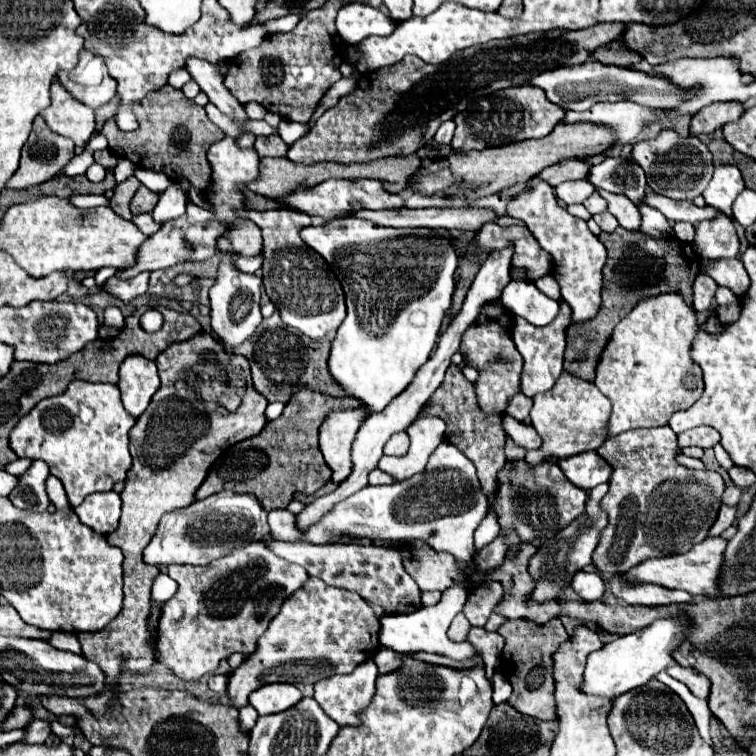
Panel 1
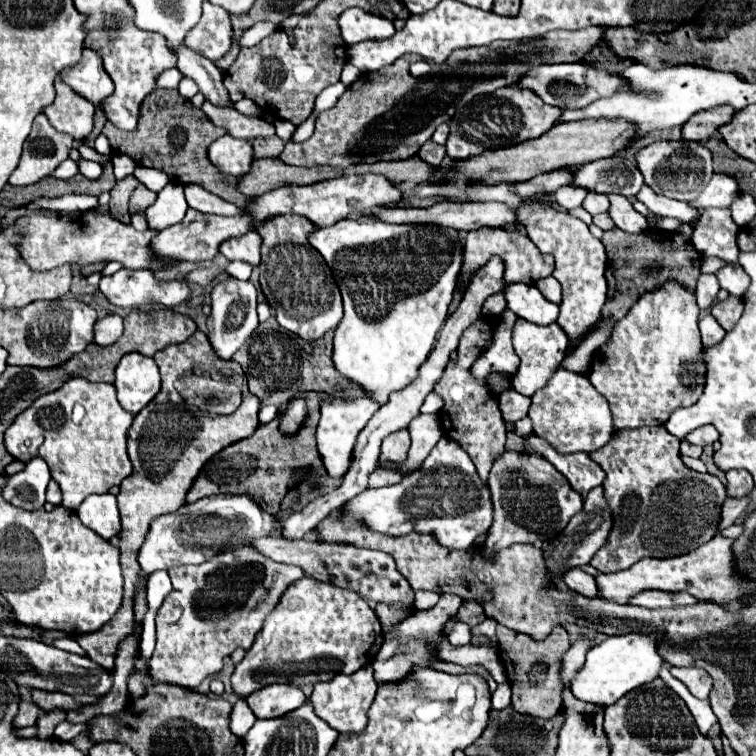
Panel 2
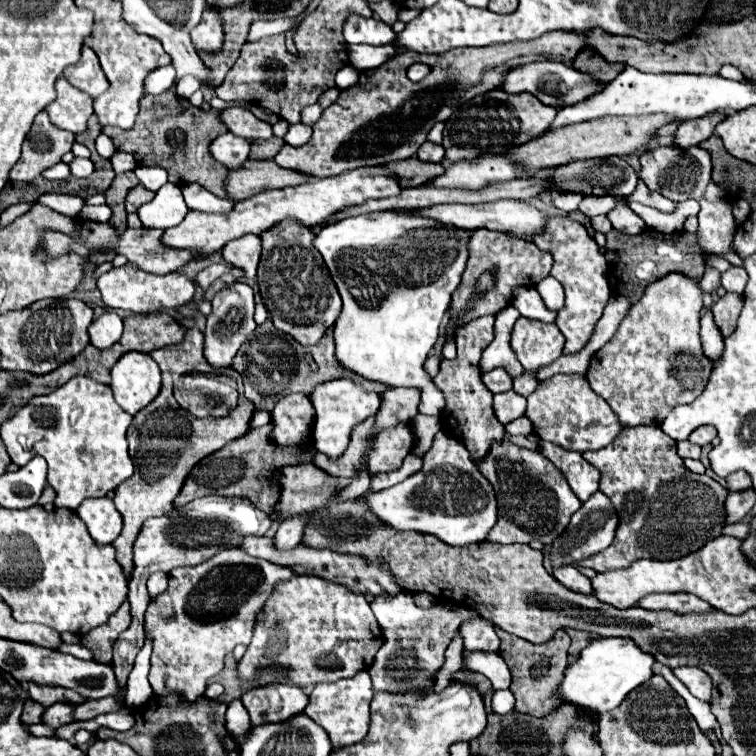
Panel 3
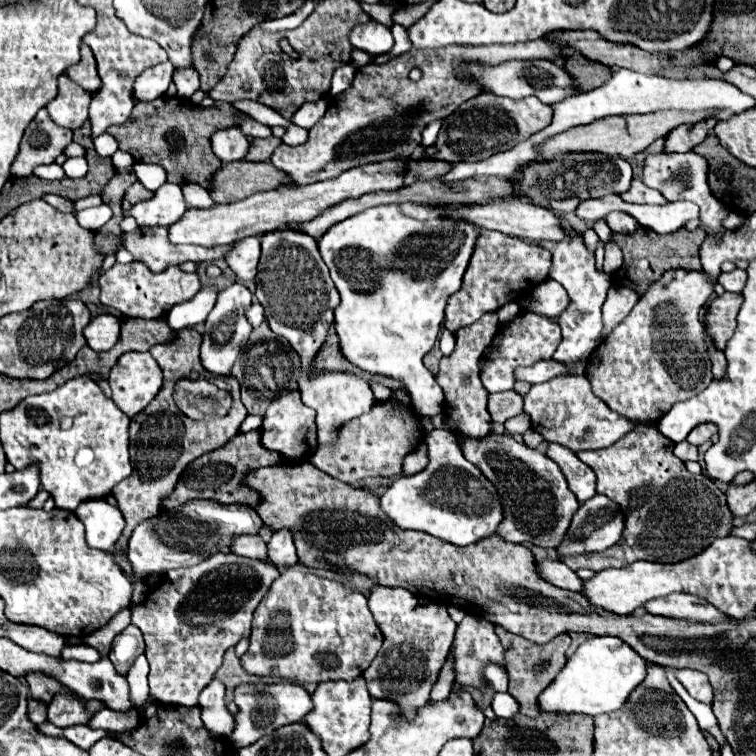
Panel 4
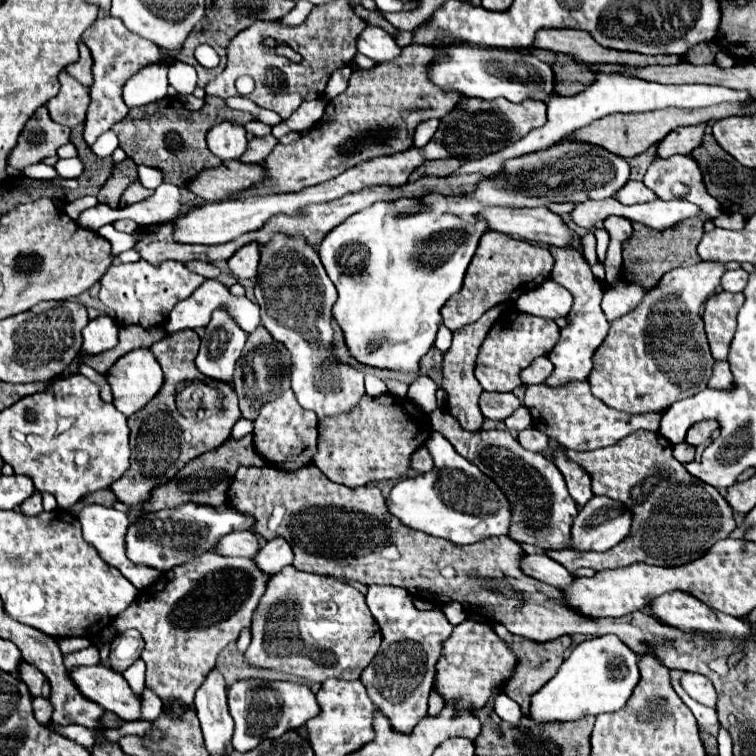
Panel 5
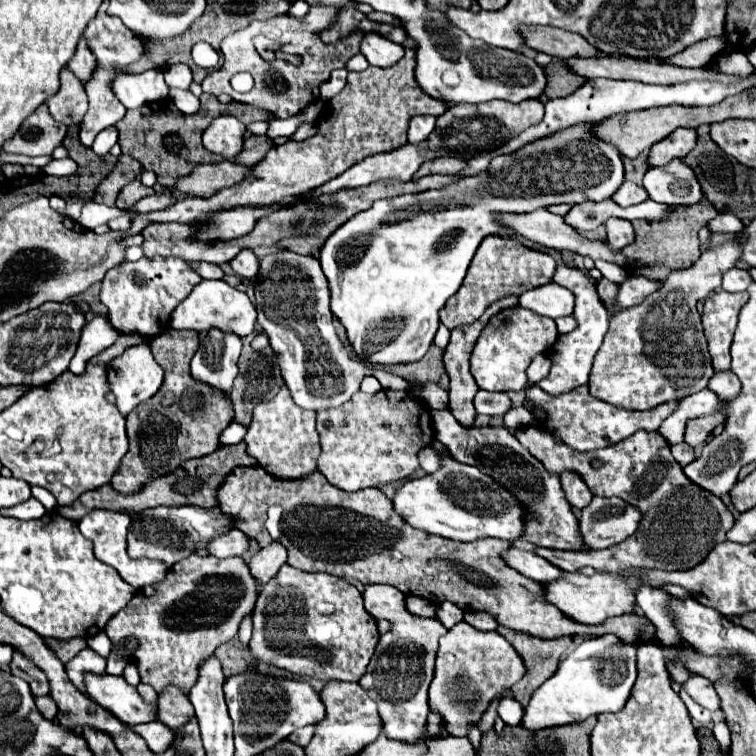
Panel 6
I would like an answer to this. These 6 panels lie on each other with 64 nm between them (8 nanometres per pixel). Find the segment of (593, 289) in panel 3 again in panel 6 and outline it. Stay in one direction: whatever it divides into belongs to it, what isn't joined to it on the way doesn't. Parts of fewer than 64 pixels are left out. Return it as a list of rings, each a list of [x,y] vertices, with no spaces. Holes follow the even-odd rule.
[[[558,264],[556,274],[554,274],[554,282],[568,288],[576,296],[574,316],[576,316],[578,326],[570,334],[558,336],[556,344],[546,352],[546,356],[552,360],[552,370],[536,386],[542,388],[544,392],[548,392],[550,396],[560,396],[560,394],[566,394],[566,392],[570,392],[578,386],[584,386],[588,382],[588,374],[590,374],[590,368],[592,368],[594,354],[598,352],[598,348],[602,344],[602,338],[608,330],[608,312],[606,312],[606,308],[602,306],[602,302],[598,298],[596,286],[580,270],[570,268],[566,264]]]

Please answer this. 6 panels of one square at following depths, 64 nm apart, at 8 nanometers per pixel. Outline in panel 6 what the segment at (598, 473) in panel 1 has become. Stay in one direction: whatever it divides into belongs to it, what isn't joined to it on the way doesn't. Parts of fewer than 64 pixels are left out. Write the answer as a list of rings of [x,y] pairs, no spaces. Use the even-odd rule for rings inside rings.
[[[564,472],[560,476],[560,484],[562,484],[562,490],[566,494],[566,500],[570,502],[572,508],[582,510],[582,508],[586,508],[590,504],[592,492],[588,490],[588,486],[584,486],[584,482],[582,482],[582,478],[578,474]]]

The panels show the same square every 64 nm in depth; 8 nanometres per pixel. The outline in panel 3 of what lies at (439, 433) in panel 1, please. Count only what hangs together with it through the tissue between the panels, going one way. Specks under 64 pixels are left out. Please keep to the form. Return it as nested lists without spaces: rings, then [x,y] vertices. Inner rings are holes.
[[[418,414],[412,420],[412,428],[416,432],[416,446],[414,446],[414,454],[426,454],[426,450],[432,446],[432,438],[434,434],[440,430],[440,418],[438,416],[424,416]]]

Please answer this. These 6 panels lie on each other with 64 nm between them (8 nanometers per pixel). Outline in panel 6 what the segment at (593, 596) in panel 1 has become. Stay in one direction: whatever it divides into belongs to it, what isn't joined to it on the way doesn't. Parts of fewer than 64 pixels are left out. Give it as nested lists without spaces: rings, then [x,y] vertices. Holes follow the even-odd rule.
[[[510,548],[504,558],[508,560],[510,568],[516,568],[520,574],[524,574],[526,578],[532,578],[536,582],[548,582],[548,580],[556,580],[556,576],[562,574],[560,568],[552,566],[548,560],[536,556],[534,552],[524,552],[518,548]]]

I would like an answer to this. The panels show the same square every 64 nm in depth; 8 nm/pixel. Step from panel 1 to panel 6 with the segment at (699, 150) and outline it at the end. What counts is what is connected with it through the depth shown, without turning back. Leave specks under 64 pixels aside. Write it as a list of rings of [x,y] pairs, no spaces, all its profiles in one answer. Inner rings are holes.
[[[672,160],[662,168],[650,168],[644,174],[642,186],[648,198],[660,204],[696,204],[704,198],[696,174],[682,160]]]

